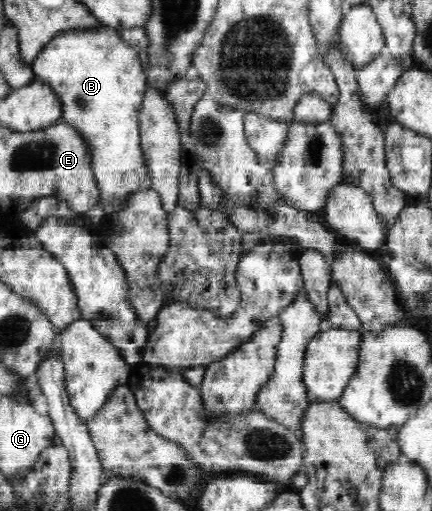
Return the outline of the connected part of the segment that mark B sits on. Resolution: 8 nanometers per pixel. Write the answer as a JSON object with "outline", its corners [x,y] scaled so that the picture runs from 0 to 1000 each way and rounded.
{"outline":[[[250,51],[250,57],[213,57],[213,65],[199,65],[199,59],[185,59],[185,65],[148,65],[148,72],[130,70],[130,80],[120,80],[120,88],[111,88],[111,96],[102,96],[100,102],[93,104],[93,112],[83,112],[83,117],[72,129],[74,137],[79,137],[83,157],[111,164],[123,174],[123,180],[130,182],[132,194],[139,196],[141,239],[167,247],[206,286],[211,329],[215,344],[222,348],[225,368],[229,370],[229,393],[241,399],[245,421],[266,419],[271,411],[278,411],[282,395],[287,395],[308,374],[350,368],[350,354],[338,335],[333,301],[326,290],[322,241],[322,219],[329,217],[333,182],[343,172],[340,151],[336,137],[329,133],[322,104],[292,84],[292,80],[280,78],[275,63]]]}

